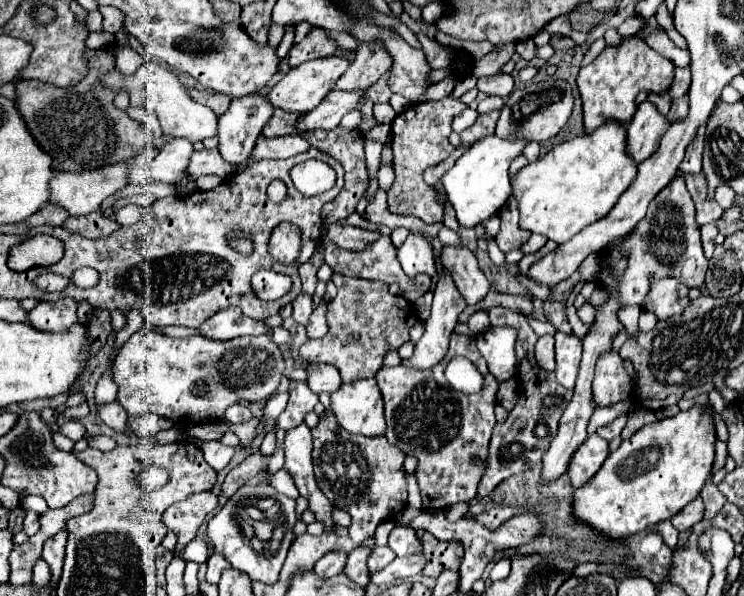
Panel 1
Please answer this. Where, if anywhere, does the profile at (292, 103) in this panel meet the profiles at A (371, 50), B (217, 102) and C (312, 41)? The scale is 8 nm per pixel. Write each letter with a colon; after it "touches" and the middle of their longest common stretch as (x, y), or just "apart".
A: touches (340, 76)
B: apart
C: touches (314, 59)

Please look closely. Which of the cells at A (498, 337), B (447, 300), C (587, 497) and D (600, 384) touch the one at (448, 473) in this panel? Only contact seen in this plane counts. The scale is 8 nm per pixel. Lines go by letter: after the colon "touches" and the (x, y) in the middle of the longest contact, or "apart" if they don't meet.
A: touches (485, 362)
B: touches (436, 364)
C: apart
D: apart

